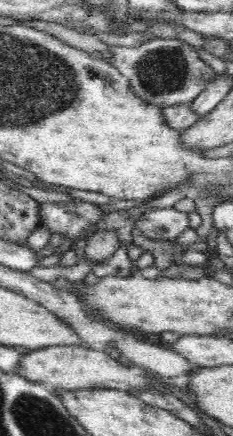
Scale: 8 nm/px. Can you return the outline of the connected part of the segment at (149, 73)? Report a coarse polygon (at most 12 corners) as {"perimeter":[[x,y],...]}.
{"perimeter":[[189,43],[111,45],[157,107],[192,103],[215,74]]}

